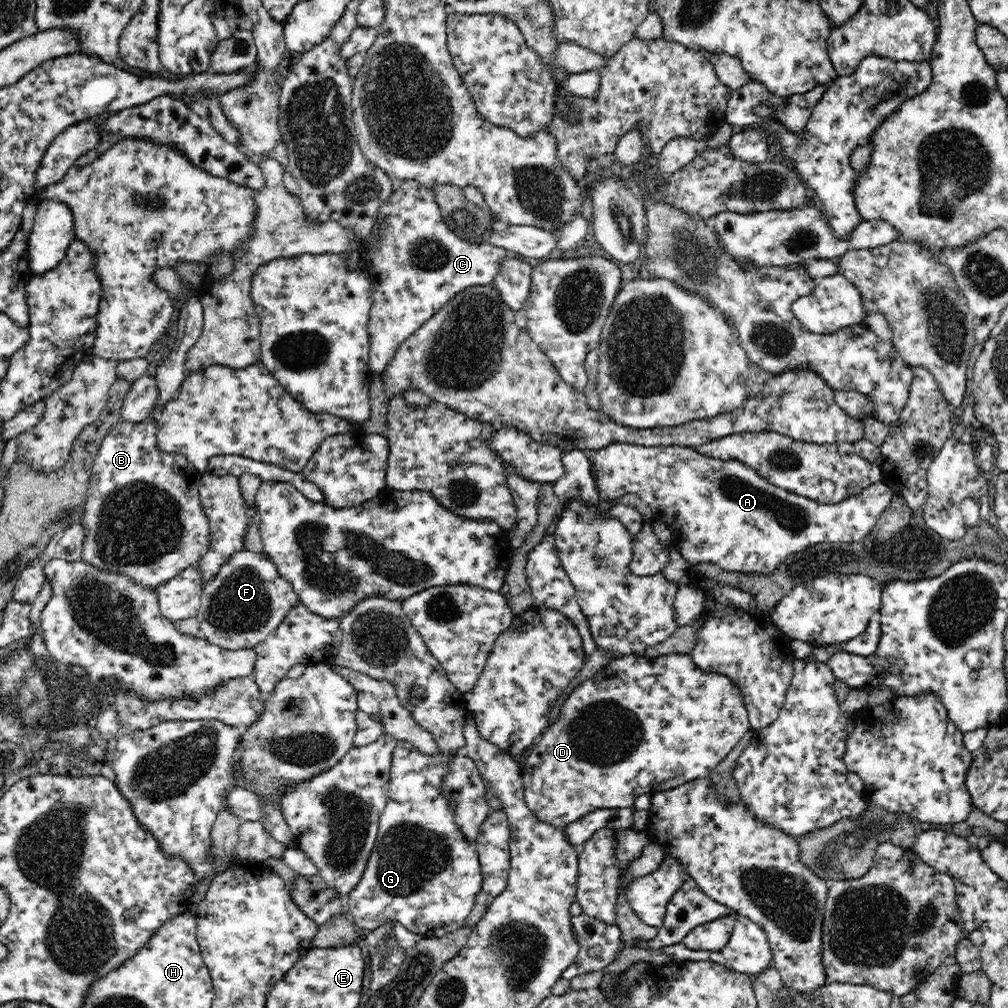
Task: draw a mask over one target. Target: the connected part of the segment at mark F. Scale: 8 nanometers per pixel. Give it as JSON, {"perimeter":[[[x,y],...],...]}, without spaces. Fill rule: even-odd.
{"perimeter":[[[245,548],[232,554],[220,572],[203,586],[196,618],[202,638],[210,644],[224,650],[253,649],[282,624],[292,606],[300,603],[293,586],[280,576],[267,555]]]}

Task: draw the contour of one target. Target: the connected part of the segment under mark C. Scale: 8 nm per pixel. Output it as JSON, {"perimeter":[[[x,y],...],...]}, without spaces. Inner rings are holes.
{"perimeter":[[[404,181],[397,190],[393,190],[392,196],[380,205],[376,219],[379,217],[387,221],[381,230],[381,237],[379,240],[362,242],[361,246],[364,251],[362,270],[368,275],[373,290],[373,303],[367,324],[370,369],[382,374],[392,362],[400,344],[440,308],[444,308],[448,300],[466,288],[491,284],[506,258],[506,249],[490,243],[475,244],[461,239],[445,223],[434,191],[416,181]]]}

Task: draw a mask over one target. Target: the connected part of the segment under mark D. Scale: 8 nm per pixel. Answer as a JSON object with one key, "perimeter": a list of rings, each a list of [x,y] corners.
{"perimeter":[[[629,654],[611,659],[603,669],[595,673],[592,679],[584,680],[565,698],[557,719],[543,730],[539,742],[531,748],[524,762],[520,762],[524,798],[536,818],[559,829],[600,808],[630,808],[640,795],[664,792],[666,789],[686,784],[690,780],[707,778],[709,772],[728,756],[728,752],[750,729],[751,724],[739,688],[723,674],[700,670],[689,654],[664,654],[656,658]]]}

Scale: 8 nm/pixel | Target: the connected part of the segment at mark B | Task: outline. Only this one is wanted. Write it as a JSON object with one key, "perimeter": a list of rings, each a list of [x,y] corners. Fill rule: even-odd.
{"perimeter":[[[152,417],[151,419],[152,420],[150,421],[146,420],[140,423],[120,421],[114,426],[114,428],[112,428],[112,430],[110,430],[110,433],[104,438],[104,440],[100,442],[97,455],[94,459],[94,464],[92,465],[92,476],[87,490],[88,498],[86,504],[84,504],[83,513],[81,514],[80,524],[83,525],[85,537],[80,559],[86,564],[91,564],[100,570],[106,570],[108,572],[113,572],[114,574],[123,574],[130,580],[135,580],[135,584],[155,590],[160,584],[166,584],[168,580],[172,580],[172,578],[178,576],[180,570],[198,565],[201,556],[205,552],[208,552],[208,547],[211,543],[211,534],[208,526],[208,519],[204,514],[197,489],[204,472],[196,470],[193,464],[190,464],[184,456],[177,452],[174,452],[174,454],[162,452],[157,447],[156,441],[158,418]]]}

